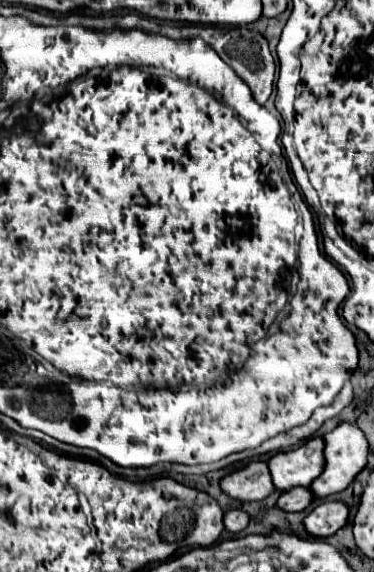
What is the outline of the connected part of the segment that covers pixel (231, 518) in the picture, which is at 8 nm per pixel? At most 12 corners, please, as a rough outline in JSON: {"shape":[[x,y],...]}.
{"shape":[[240,509],[224,513],[224,529],[240,533],[248,525],[248,513]]}

